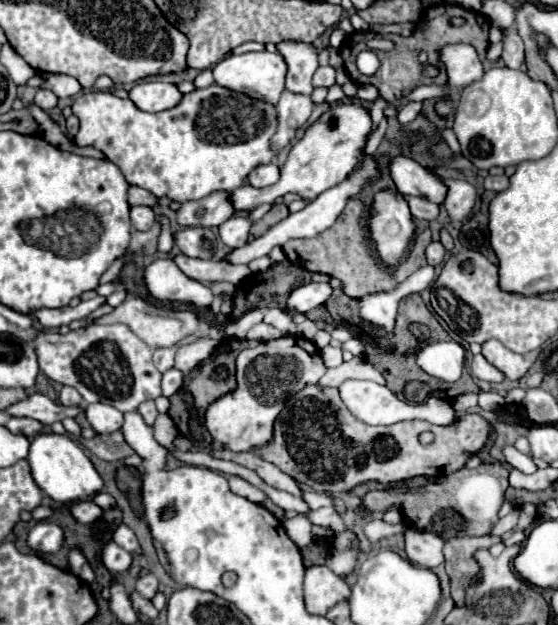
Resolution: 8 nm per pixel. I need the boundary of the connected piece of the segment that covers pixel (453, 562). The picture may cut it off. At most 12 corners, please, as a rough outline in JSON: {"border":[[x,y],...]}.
{"border":[[499,536],[451,538],[443,546],[451,598],[463,604],[477,564],[473,552]]}

